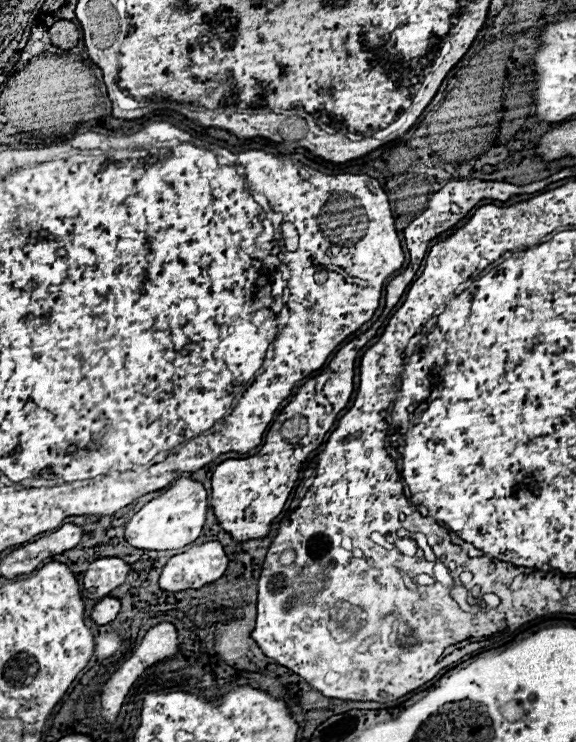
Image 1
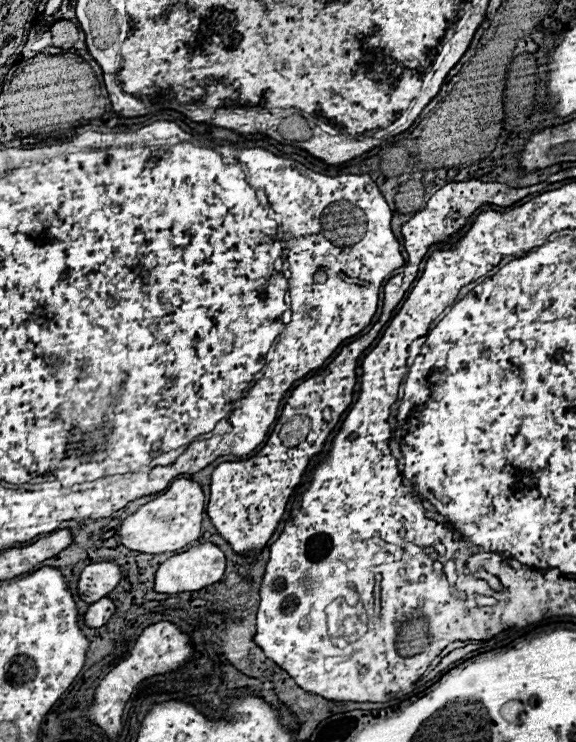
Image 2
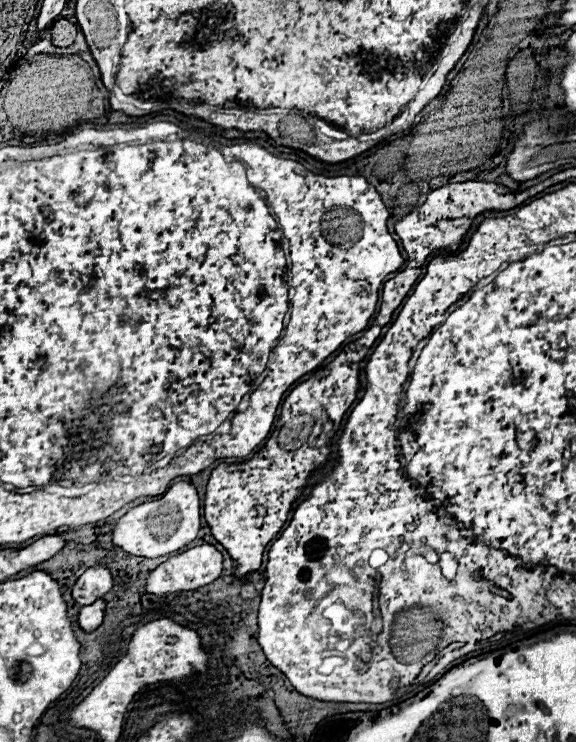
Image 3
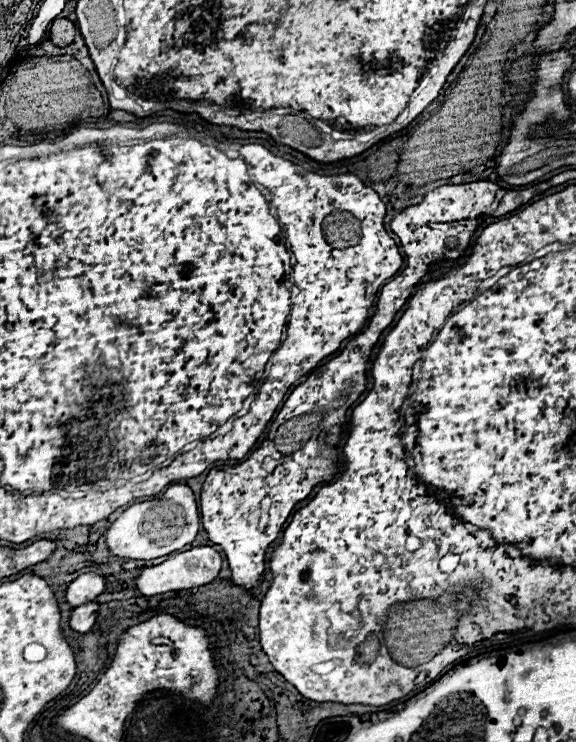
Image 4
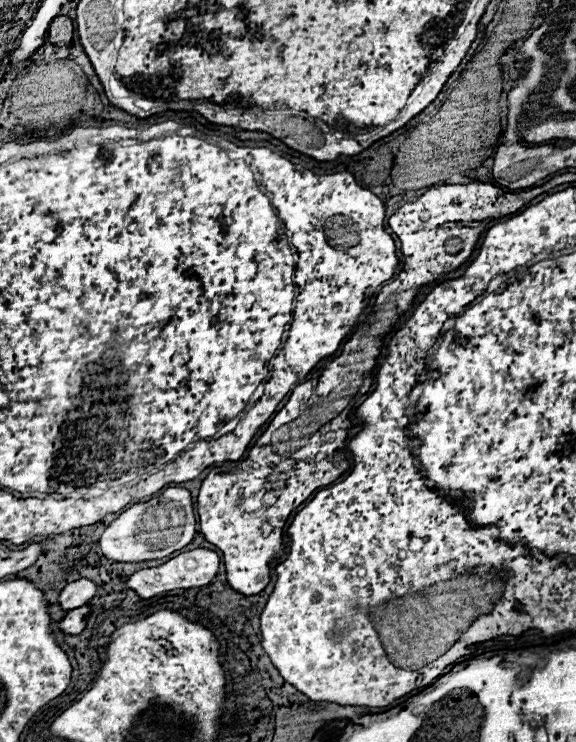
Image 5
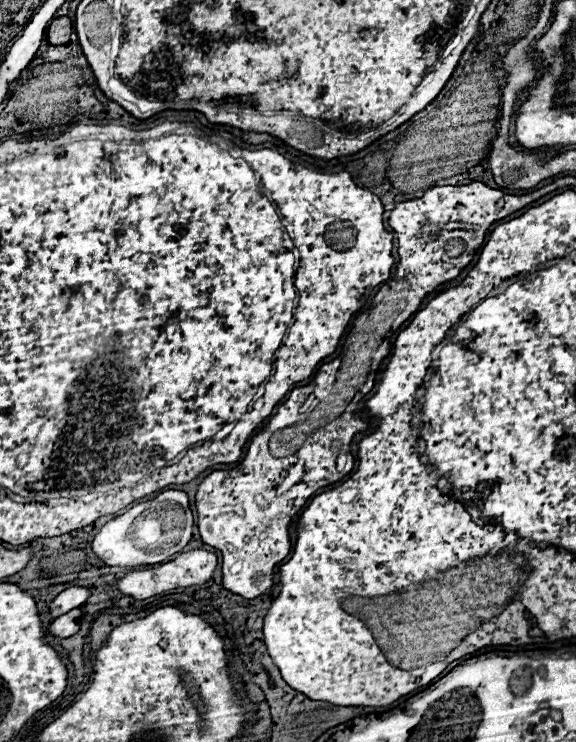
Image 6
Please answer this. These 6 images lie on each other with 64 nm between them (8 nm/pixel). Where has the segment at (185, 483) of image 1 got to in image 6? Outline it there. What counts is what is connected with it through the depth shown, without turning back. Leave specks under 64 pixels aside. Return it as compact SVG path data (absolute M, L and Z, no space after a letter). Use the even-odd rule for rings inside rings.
M166 490L152 500L136 504L126 514L112 518L102 526L102 530L92 540L94 554L106 566L134 568L142 564L158 564L168 560L172 554L180 552L192 538L194 514L186 492Z

